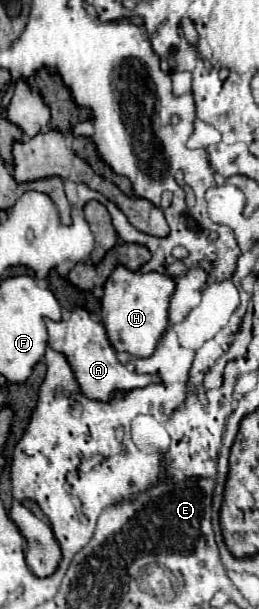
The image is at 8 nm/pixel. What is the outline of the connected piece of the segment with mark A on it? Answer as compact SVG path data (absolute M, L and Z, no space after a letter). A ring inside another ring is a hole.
M75 307L69 319L61 319L61 321L49 319L47 331L49 331L49 345L55 351L65 351L65 355L69 355L69 363L73 363L73 371L77 375L81 391L85 391L85 395L93 399L109 399L113 389L135 389L157 383L155 375L139 375L127 371L127 367L119 363L115 349L107 341L103 325L99 321L93 321L91 315L81 307Z

